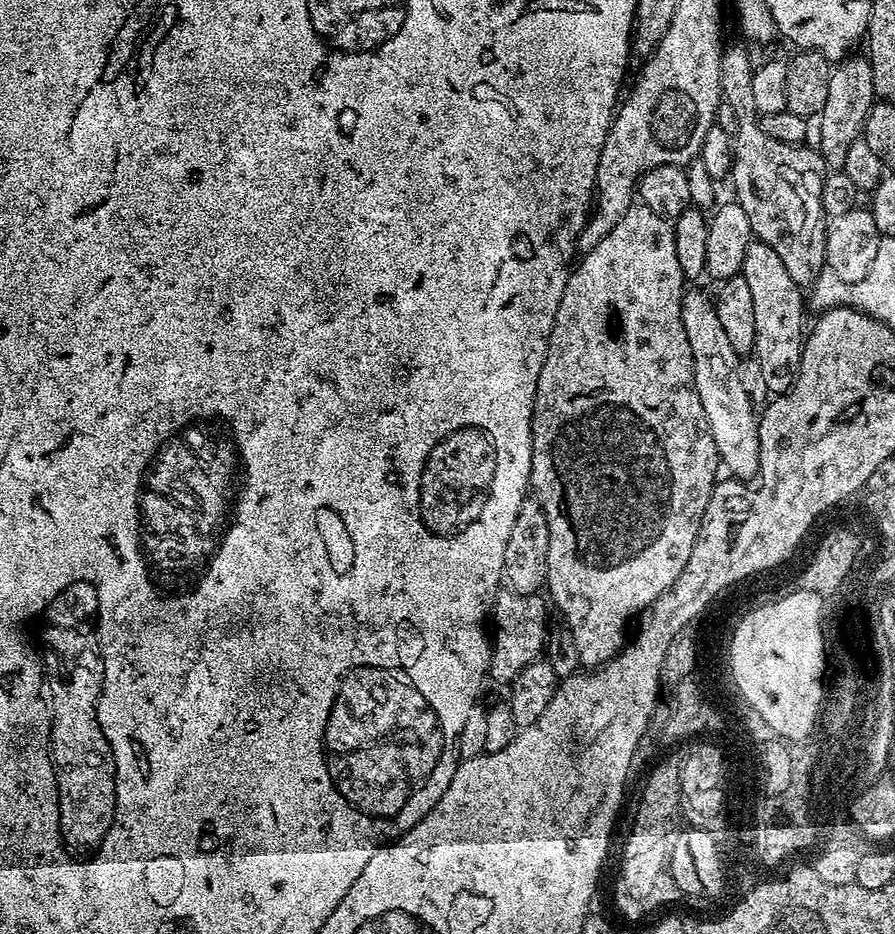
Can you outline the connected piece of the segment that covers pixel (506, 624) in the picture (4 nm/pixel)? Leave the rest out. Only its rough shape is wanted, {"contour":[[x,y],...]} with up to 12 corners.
{"contour":[[500,590],[491,679],[507,685],[548,643],[539,595]]}

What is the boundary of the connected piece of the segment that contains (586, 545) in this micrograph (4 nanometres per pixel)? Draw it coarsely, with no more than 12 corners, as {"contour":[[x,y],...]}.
{"contour":[[672,224],[569,271],[532,407],[546,592],[603,666],[722,461]]}

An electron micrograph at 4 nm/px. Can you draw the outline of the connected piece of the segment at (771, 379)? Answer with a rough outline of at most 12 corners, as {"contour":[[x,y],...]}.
{"contour":[[758,239],[743,273],[754,357],[772,394],[800,375],[801,285]]}

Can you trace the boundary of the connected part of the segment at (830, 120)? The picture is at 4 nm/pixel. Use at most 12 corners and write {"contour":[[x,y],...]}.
{"contour":[[872,61],[832,69],[820,156],[843,169],[877,99]]}

